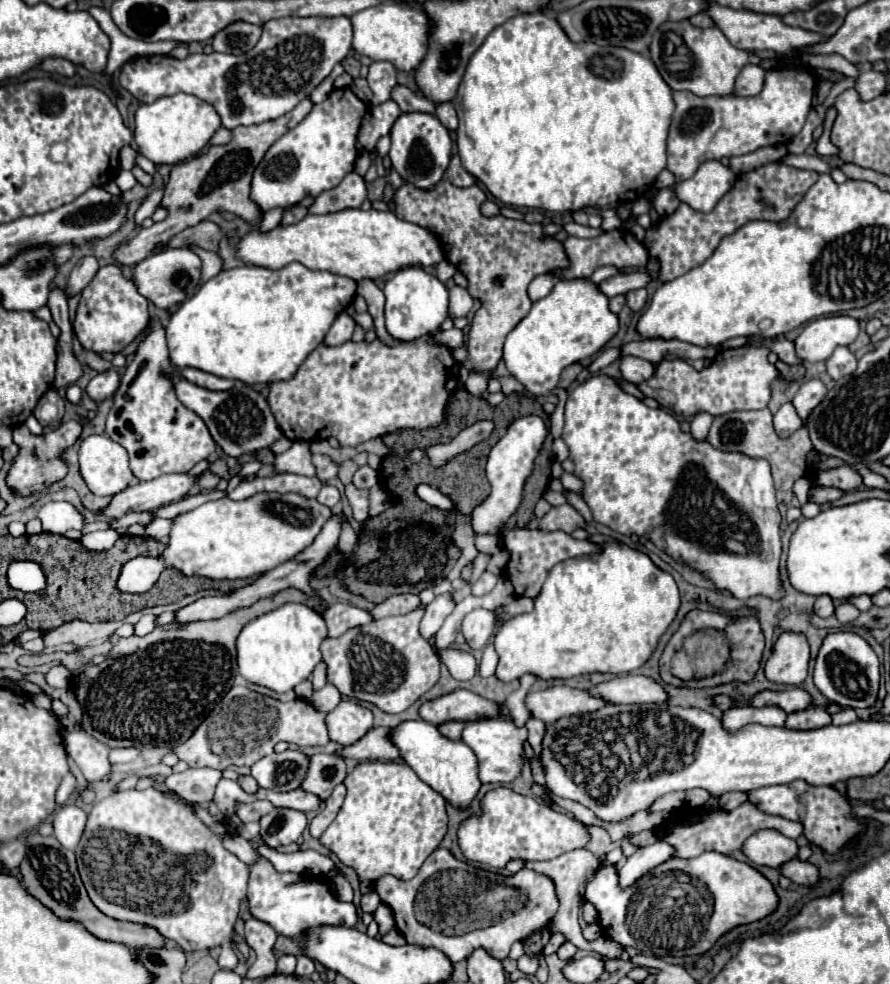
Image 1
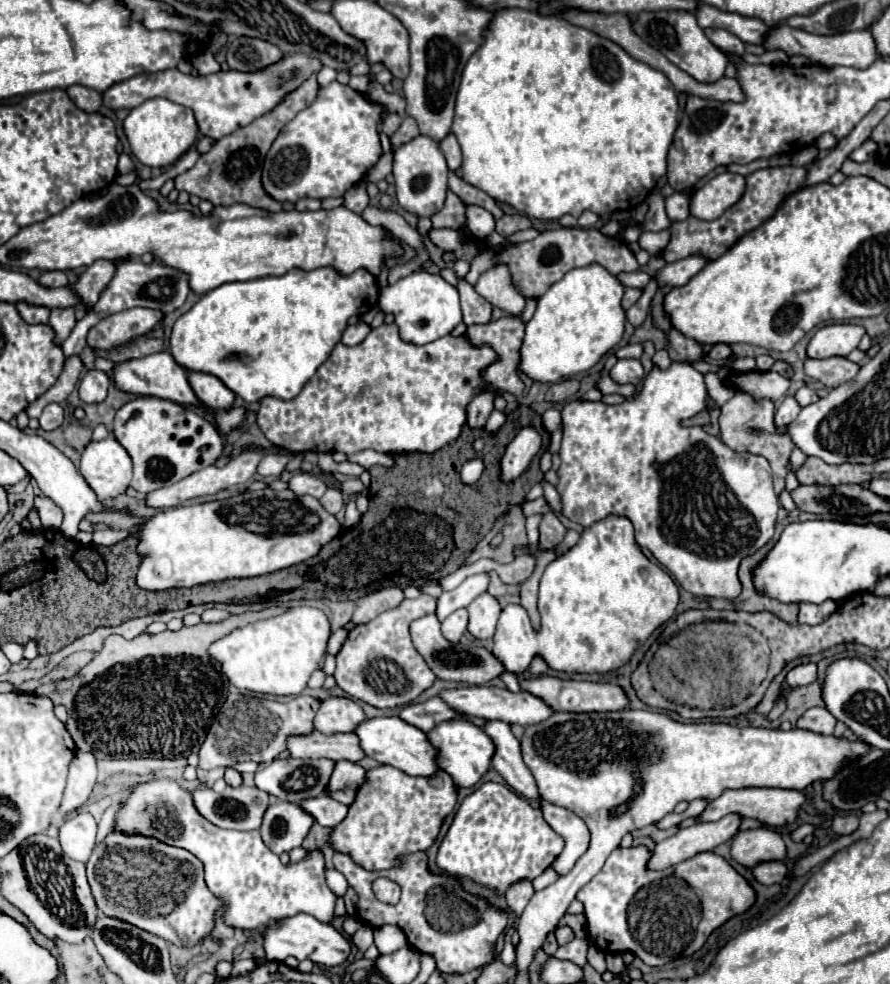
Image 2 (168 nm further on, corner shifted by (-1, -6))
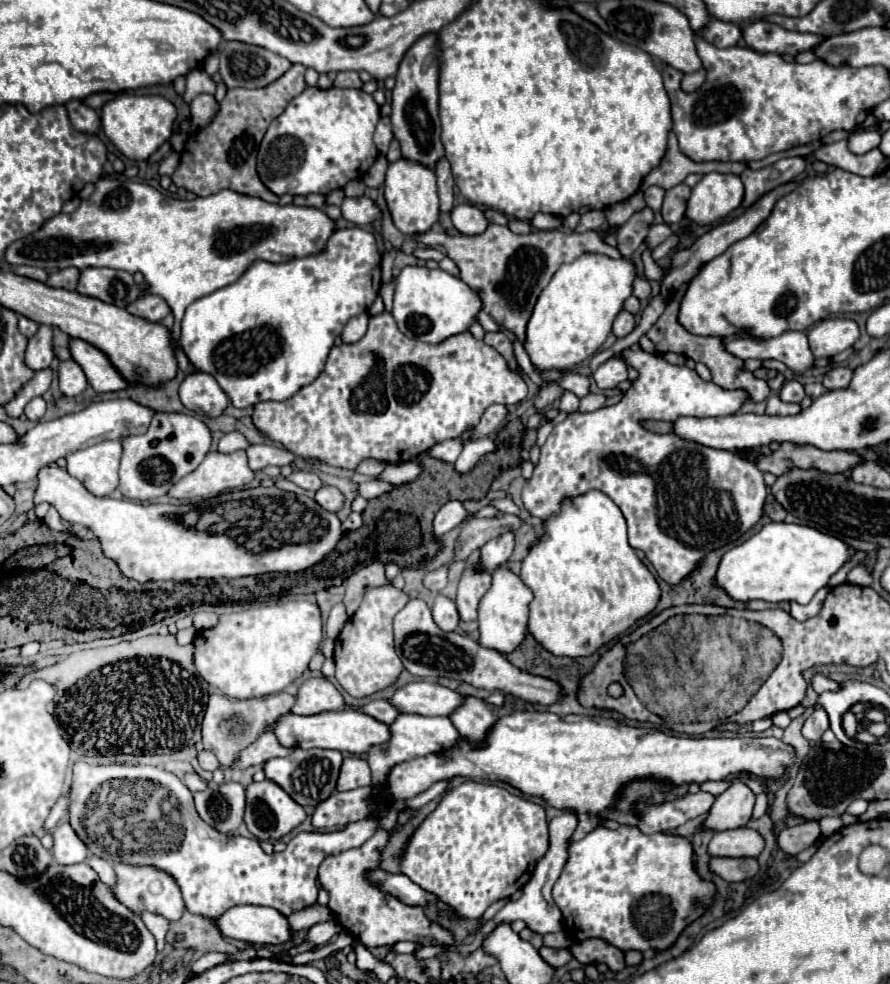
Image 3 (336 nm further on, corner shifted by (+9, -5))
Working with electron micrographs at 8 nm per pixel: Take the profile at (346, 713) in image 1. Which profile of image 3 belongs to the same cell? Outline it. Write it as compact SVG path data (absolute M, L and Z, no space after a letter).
M311 678L299 688L297 702L291 712L297 716L315 716L317 712L335 710L345 710L345 700L341 692L325 678Z

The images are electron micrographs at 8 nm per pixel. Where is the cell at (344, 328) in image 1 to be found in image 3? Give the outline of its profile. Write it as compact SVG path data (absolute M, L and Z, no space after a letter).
M367 314L353 316L353 318L347 322L347 326L343 328L341 340L347 342L347 344L361 340L361 338L365 336L365 332L367 332L367 322L369 322L369 316L367 316Z

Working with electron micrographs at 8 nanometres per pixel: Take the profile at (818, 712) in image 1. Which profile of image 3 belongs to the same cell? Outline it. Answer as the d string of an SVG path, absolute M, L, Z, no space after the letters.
M815 706L813 714L805 720L801 732L803 732L803 736L805 736L809 742L817 742L817 740L821 740L823 732L825 732L827 728L829 728L829 720L827 720L825 710L823 710L821 706Z

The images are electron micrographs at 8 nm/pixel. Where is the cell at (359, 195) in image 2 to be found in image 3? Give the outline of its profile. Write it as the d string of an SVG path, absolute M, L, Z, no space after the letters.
M361 196L361 198L345 198L341 204L343 210L343 218L353 222L353 224L369 224L379 216L379 208L373 200Z

